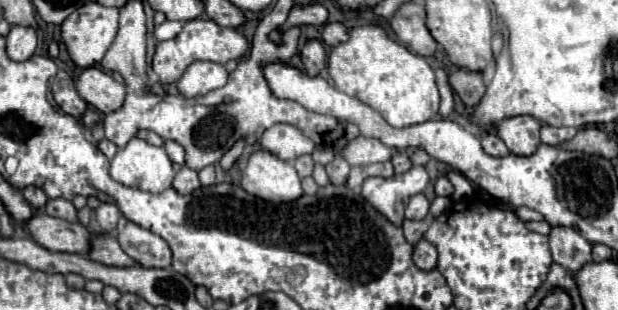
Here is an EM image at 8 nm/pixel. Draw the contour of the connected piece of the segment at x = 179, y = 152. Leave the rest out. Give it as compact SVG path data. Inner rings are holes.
M167 140L163 146L165 146L165 152L169 154L169 158L171 158L175 164L179 164L179 166L185 164L185 150L183 150L177 142Z

